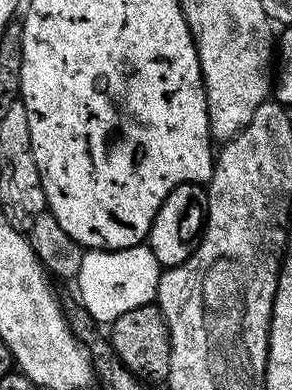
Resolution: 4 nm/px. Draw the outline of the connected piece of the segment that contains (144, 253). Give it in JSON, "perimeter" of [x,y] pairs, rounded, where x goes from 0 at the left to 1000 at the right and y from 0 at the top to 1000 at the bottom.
{"perimeter":[[[479,626],[425,641],[298,641],[277,667],[267,772],[315,805],[329,826],[377,831],[442,790],[514,785],[534,772],[551,685],[514,628]]]}

